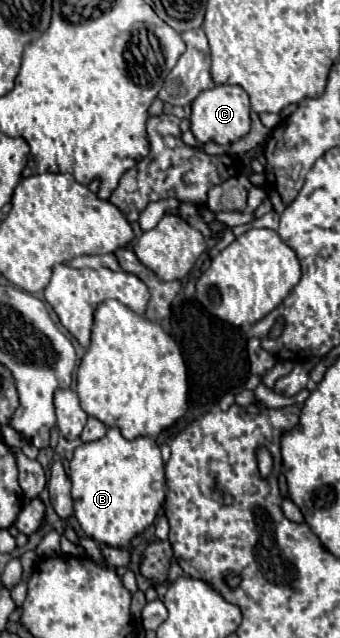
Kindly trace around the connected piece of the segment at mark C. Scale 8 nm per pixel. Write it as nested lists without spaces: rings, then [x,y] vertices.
[[[216,85],[214,89],[202,91],[192,103],[192,117],[190,117],[192,133],[200,143],[220,143],[230,145],[238,139],[246,137],[250,131],[250,101],[248,93],[238,85]]]

